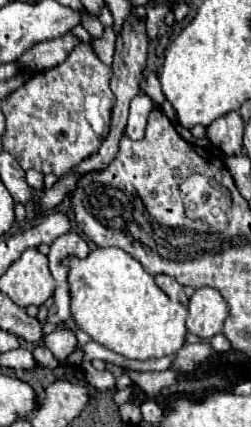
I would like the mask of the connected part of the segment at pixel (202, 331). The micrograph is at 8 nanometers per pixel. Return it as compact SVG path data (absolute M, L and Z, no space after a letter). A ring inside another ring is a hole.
M210 286L198 288L188 304L186 328L202 340L210 340L212 336L222 332L222 326L228 318L228 304L222 294Z

